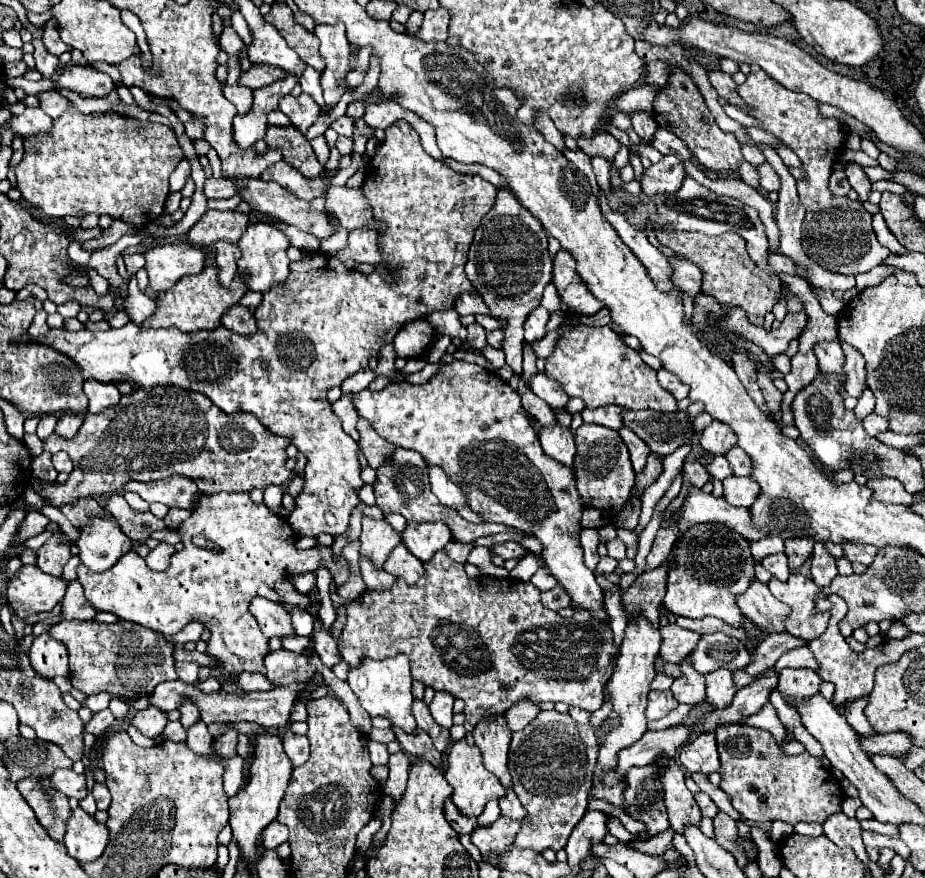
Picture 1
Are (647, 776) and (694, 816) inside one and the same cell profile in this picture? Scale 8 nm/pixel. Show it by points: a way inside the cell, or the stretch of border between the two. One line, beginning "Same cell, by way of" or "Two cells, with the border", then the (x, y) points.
Two cells, with the border (660, 768), (659, 780), (662, 782), (662, 789), (664, 793), (664, 805), (666, 808), (666, 813), (668, 814), (670, 827)

